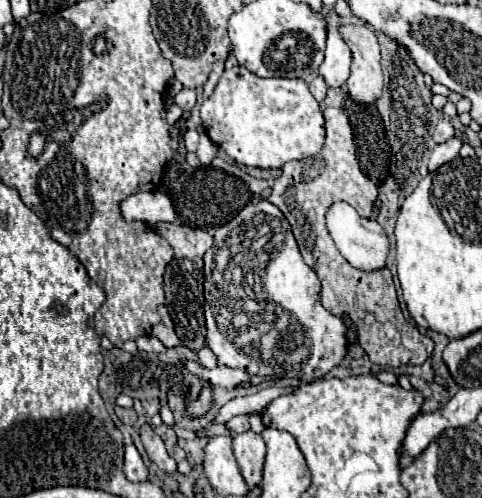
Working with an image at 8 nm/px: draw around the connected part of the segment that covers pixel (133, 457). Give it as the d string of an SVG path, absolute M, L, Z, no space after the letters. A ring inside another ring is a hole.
M129 442L125 446L125 468L123 468L123 472L125 472L127 480L131 480L131 482L143 482L143 480L147 480L147 468L145 468L143 458L137 452L133 442Z

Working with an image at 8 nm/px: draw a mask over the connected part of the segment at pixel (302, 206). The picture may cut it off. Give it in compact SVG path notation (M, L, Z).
M325 108L327 138L319 154L305 160L291 160L281 168L281 176L273 182L273 194L269 202L275 204L291 224L297 238L303 260L317 272L321 280L321 302L337 316L347 314L357 324L359 344L367 352L369 360L377 366L399 368L403 364L423 364L435 342L411 326L399 306L397 292L389 270L359 272L355 270L335 248L327 226L325 214L337 202L351 204L357 214L369 218L377 200L375 184L361 172L357 160L357 146L353 142L353 128L341 108Z

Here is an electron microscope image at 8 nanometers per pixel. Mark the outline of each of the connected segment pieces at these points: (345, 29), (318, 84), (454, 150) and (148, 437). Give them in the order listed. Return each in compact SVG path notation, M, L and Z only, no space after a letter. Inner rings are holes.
M343 24L341 36L353 54L347 92L357 104L375 106L383 94L381 54L375 32L365 24Z
M317 76L317 78L309 84L309 88L311 88L311 94L313 94L313 98L315 98L317 102L323 102L325 96L327 96L327 90L329 90L327 82L325 82L321 76Z
M453 136L451 140L447 140L447 142L443 142L443 144L437 144L437 146L433 148L431 156L429 156L429 170L435 170L435 168L439 168L439 166L445 164L445 162L455 160L455 158L459 156L461 144L463 144L463 142L461 142L461 138L457 138L457 136Z
M143 426L141 440L143 440L143 446L145 446L149 458L151 458L159 468L163 468L165 472L175 472L175 468L177 468L175 460L167 454L163 440L153 432L151 426Z

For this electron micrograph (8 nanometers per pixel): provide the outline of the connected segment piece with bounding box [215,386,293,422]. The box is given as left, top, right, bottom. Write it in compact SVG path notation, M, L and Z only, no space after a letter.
M265 386L253 394L247 394L247 396L239 396L239 398L233 398L231 402L227 402L219 414L217 414L217 420L215 422L229 422L233 416L237 414L253 414L253 412L263 412L265 406L275 400L277 396L285 394L285 392L291 392L293 388L287 386Z

